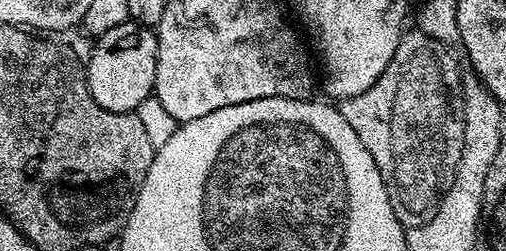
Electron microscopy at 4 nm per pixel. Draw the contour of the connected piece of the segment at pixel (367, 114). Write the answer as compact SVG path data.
M415 29L405 30L400 36L390 63L386 65L385 71L377 77L374 83L364 93L349 99L339 100L338 103L338 110L342 113L342 117L346 117L346 125L350 125L350 129L354 129L354 133L358 133L358 141L362 141L362 145L366 145L366 149L370 149L370 157L374 157L374 165L378 165L378 173L382 173L382 181L386 185L386 193L390 197L390 209L394 209L394 217L398 217L398 221L406 229L426 225L426 221L430 221L430 217L434 217L434 213L438 213L438 205L444 194L450 189L462 157L462 145L464 144L464 84L462 82L462 70L460 71L455 57L448 51L451 50L447 43L439 43L434 37Z

